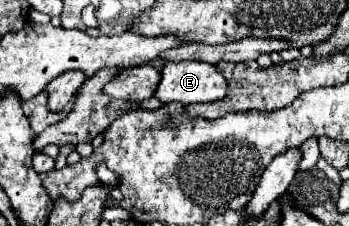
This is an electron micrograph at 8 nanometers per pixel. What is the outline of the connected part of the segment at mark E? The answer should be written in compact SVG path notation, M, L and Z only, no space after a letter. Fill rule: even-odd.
M167 62L161 70L155 96L169 104L217 102L227 96L227 82L213 64L207 62Z

